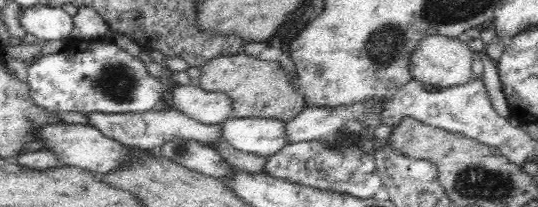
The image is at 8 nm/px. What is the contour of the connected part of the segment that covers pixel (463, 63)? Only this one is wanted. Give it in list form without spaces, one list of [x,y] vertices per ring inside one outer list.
[[[427,35],[413,48],[409,59],[409,73],[414,80],[421,81],[434,90],[464,85],[472,78],[471,63],[474,44],[464,38],[450,38],[443,35]]]

